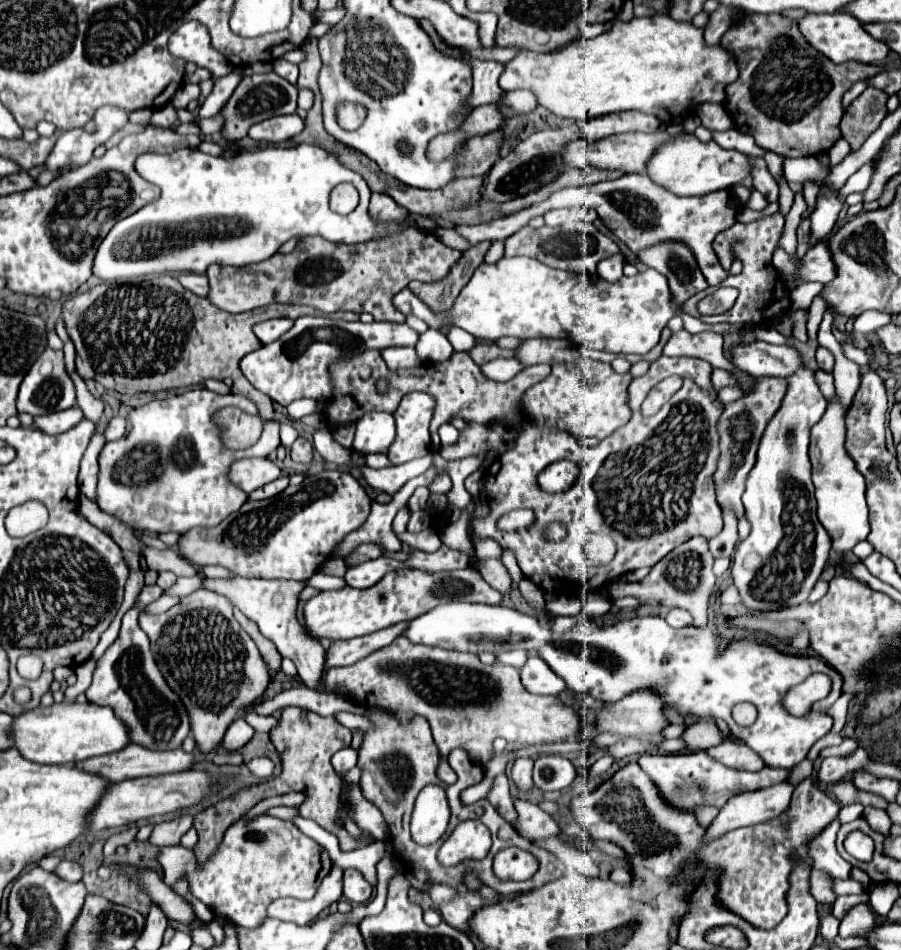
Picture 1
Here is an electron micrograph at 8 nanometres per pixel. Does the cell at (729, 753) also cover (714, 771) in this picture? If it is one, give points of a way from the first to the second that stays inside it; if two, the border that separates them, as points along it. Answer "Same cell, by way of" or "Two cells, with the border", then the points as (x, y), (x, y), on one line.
Two cells, with the border (705, 751), (717, 762), (737, 770), (758, 772), (765, 768), (766, 765)

